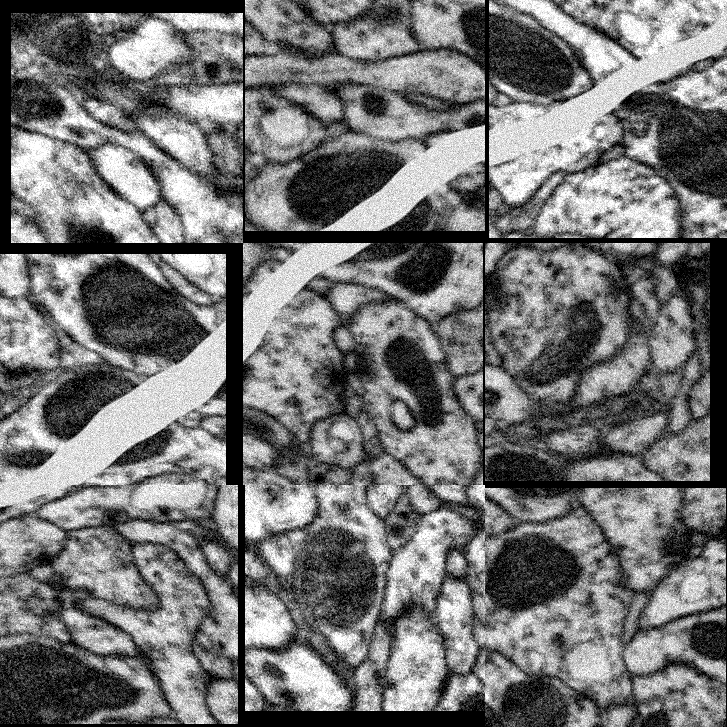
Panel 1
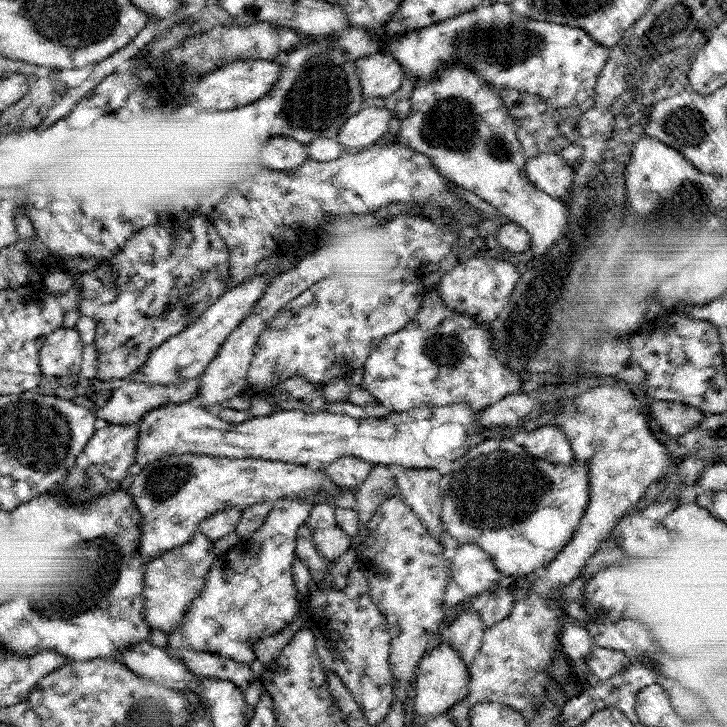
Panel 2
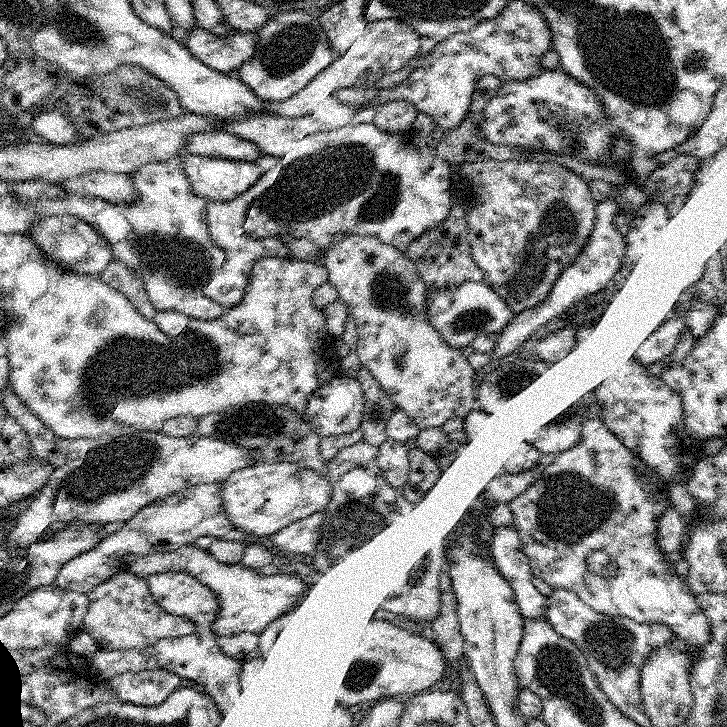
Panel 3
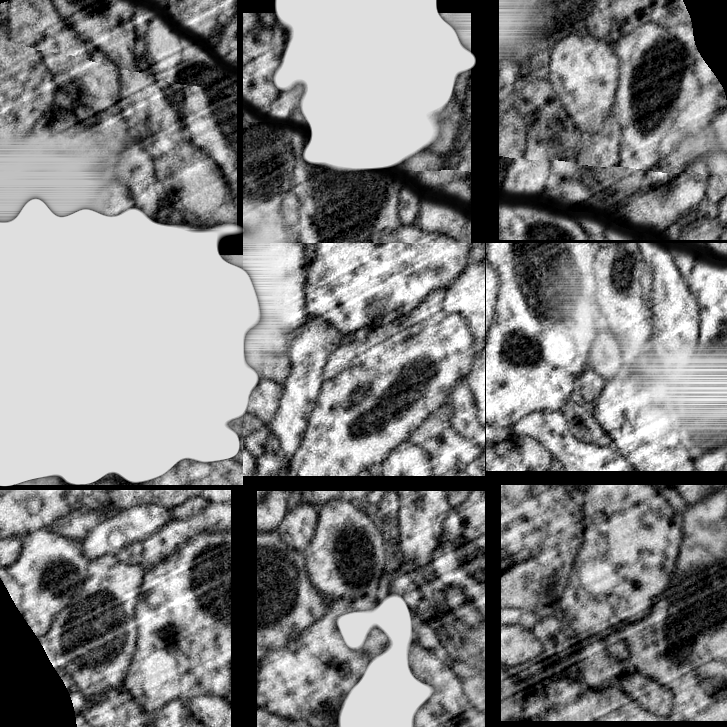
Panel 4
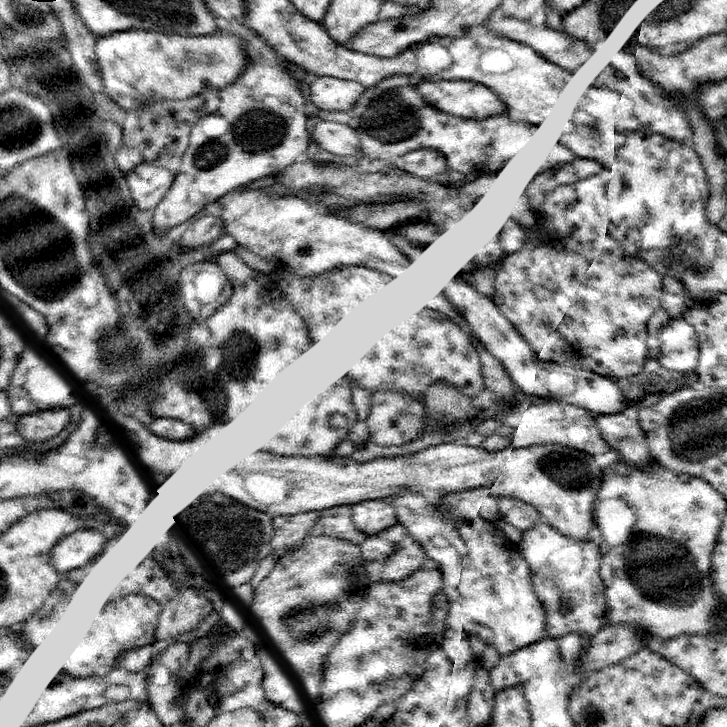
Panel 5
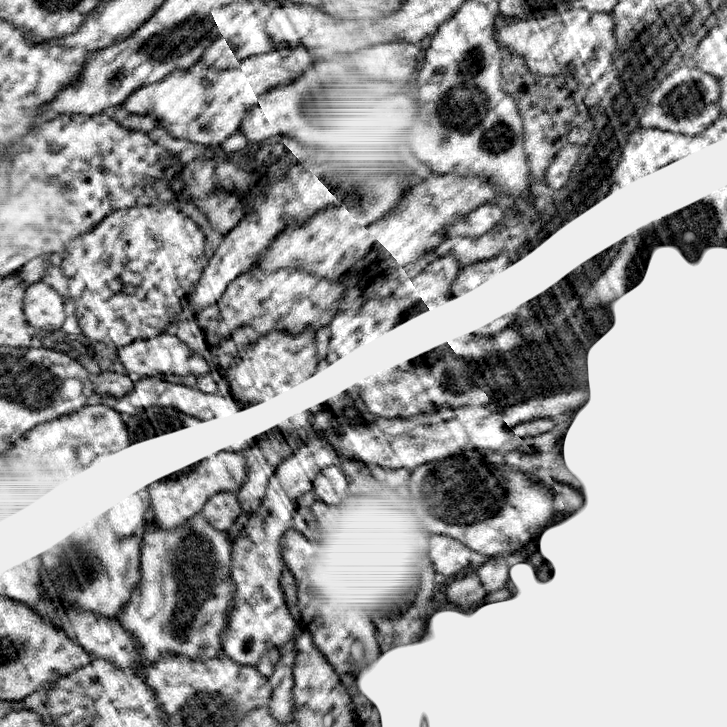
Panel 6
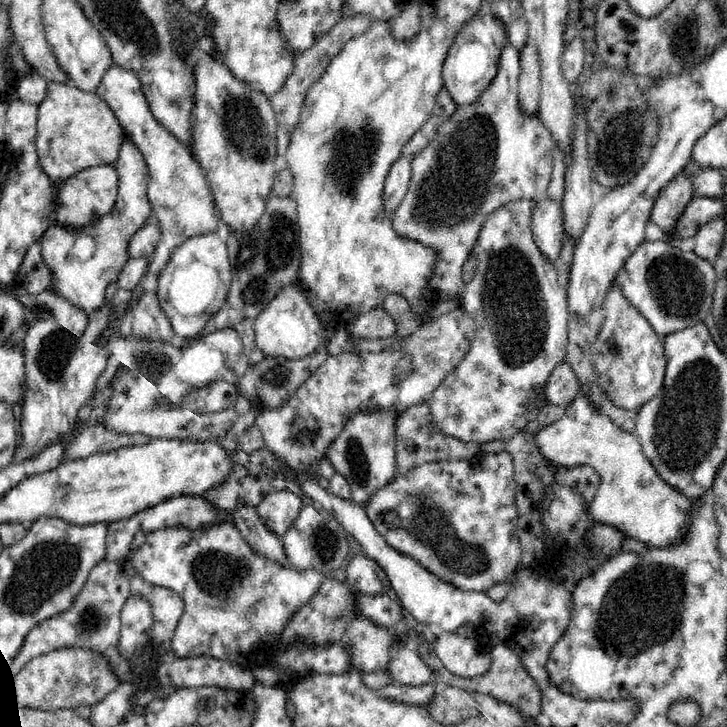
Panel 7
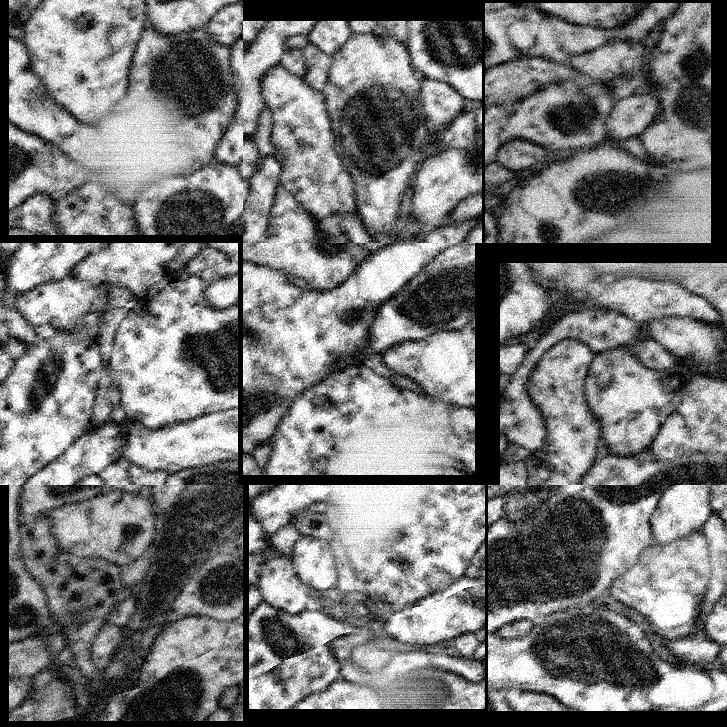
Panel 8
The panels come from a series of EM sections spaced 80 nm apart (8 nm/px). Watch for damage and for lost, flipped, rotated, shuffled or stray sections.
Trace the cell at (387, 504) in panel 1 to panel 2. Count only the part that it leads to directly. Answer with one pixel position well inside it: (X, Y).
(348, 473)

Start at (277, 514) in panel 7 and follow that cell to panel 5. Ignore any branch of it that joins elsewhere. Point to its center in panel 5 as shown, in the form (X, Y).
(522, 515)

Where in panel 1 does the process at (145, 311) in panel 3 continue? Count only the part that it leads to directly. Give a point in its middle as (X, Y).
(165, 222)

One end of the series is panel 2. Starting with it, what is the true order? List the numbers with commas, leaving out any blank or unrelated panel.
2, 5, 6, 8, 4, 1, 3, 7

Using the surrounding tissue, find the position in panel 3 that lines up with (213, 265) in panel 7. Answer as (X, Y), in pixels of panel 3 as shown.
(261, 480)

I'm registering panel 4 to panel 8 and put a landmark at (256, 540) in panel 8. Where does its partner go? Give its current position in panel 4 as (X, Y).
(549, 693)

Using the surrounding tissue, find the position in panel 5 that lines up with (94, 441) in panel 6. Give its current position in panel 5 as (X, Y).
(630, 487)

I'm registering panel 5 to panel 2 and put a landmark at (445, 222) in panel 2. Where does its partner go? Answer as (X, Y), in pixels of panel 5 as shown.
(248, 218)

